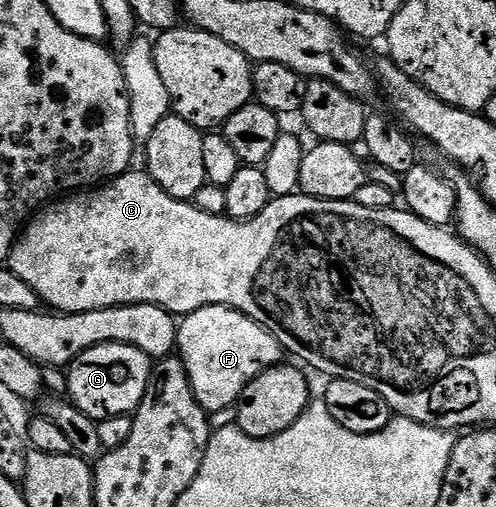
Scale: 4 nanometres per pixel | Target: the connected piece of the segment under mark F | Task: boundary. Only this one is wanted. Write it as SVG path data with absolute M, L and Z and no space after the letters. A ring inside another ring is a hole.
M207 305L187 314L176 330L175 352L184 364L198 403L207 414L235 406L244 388L255 377L282 361L278 339L254 323L254 319L227 305Z

